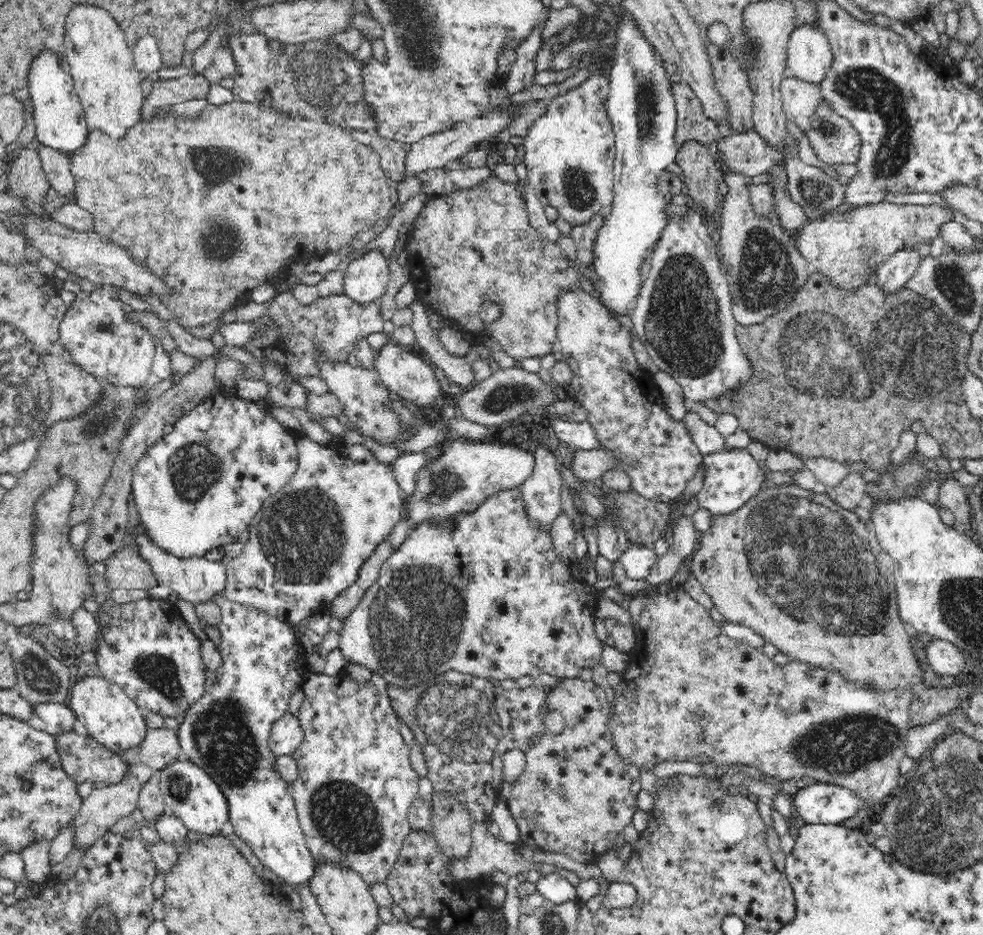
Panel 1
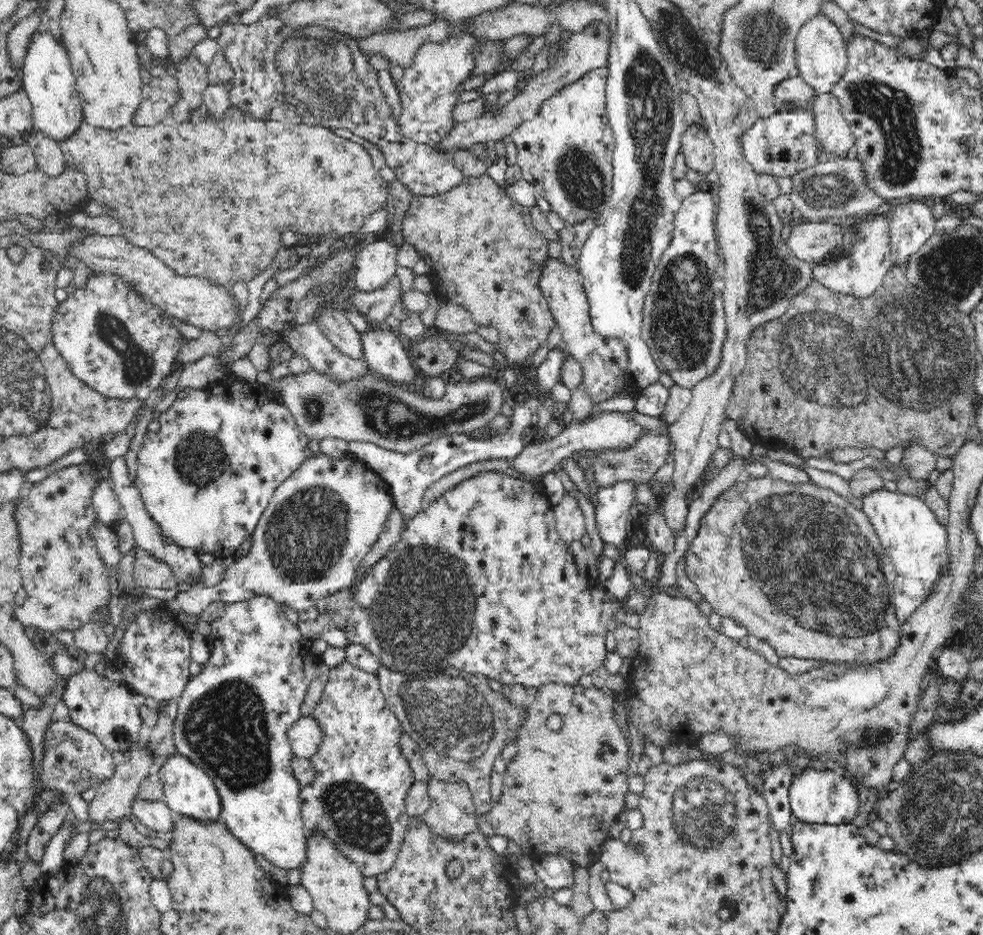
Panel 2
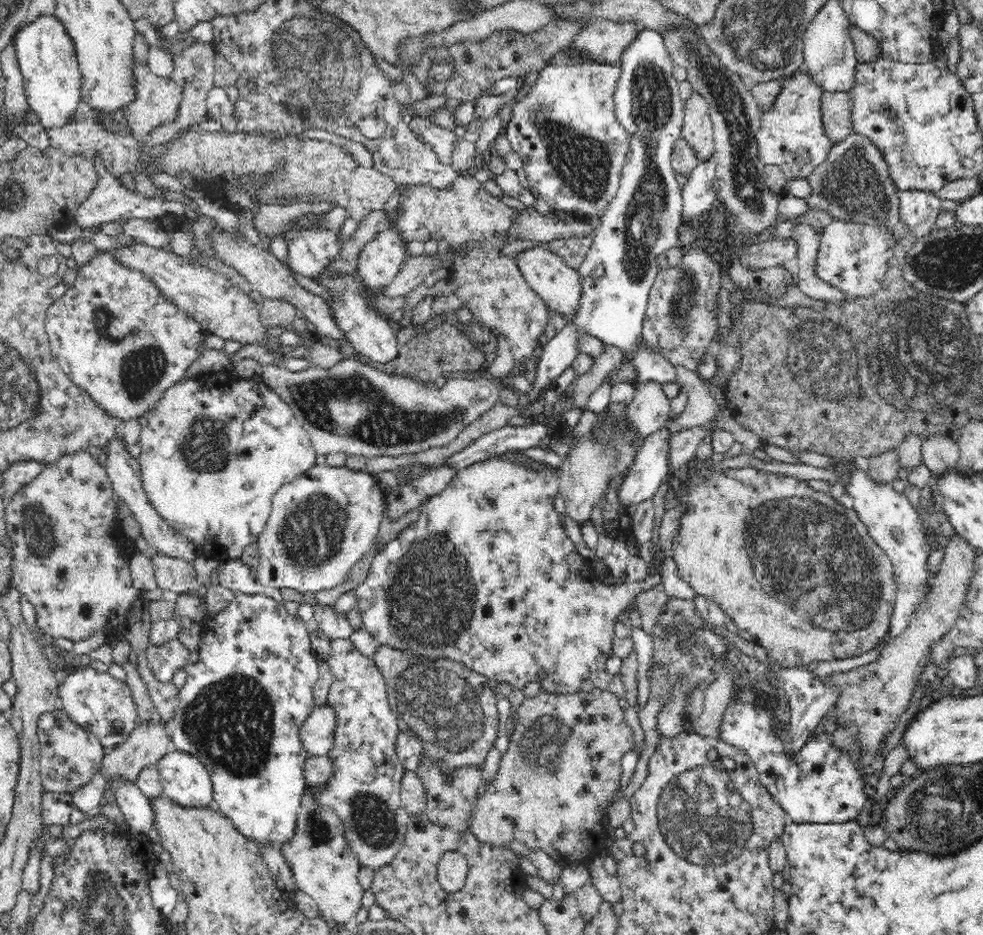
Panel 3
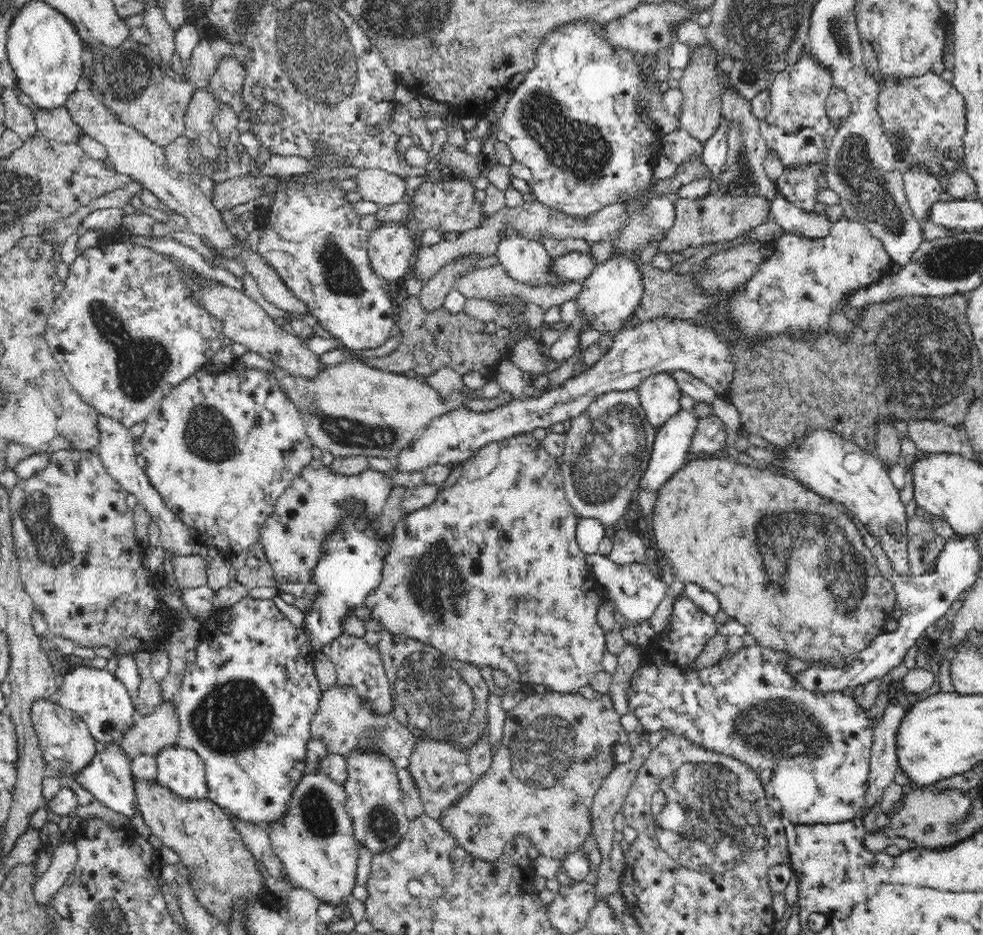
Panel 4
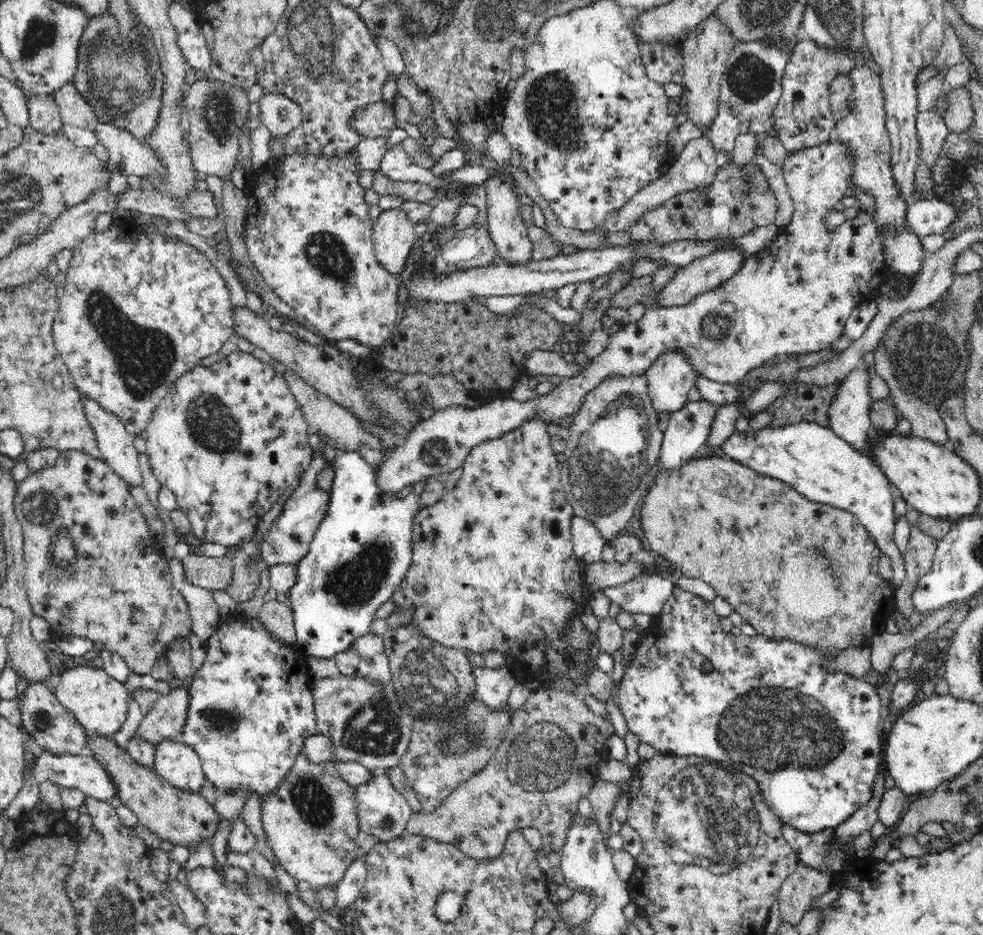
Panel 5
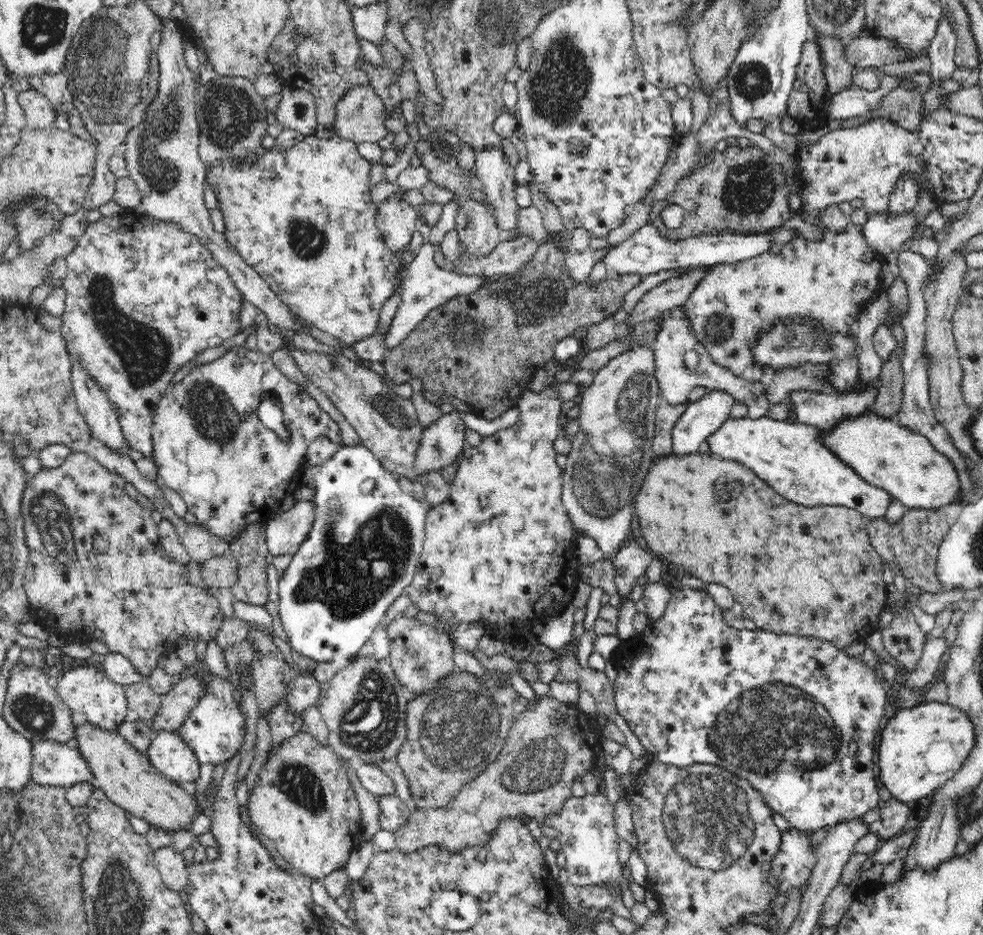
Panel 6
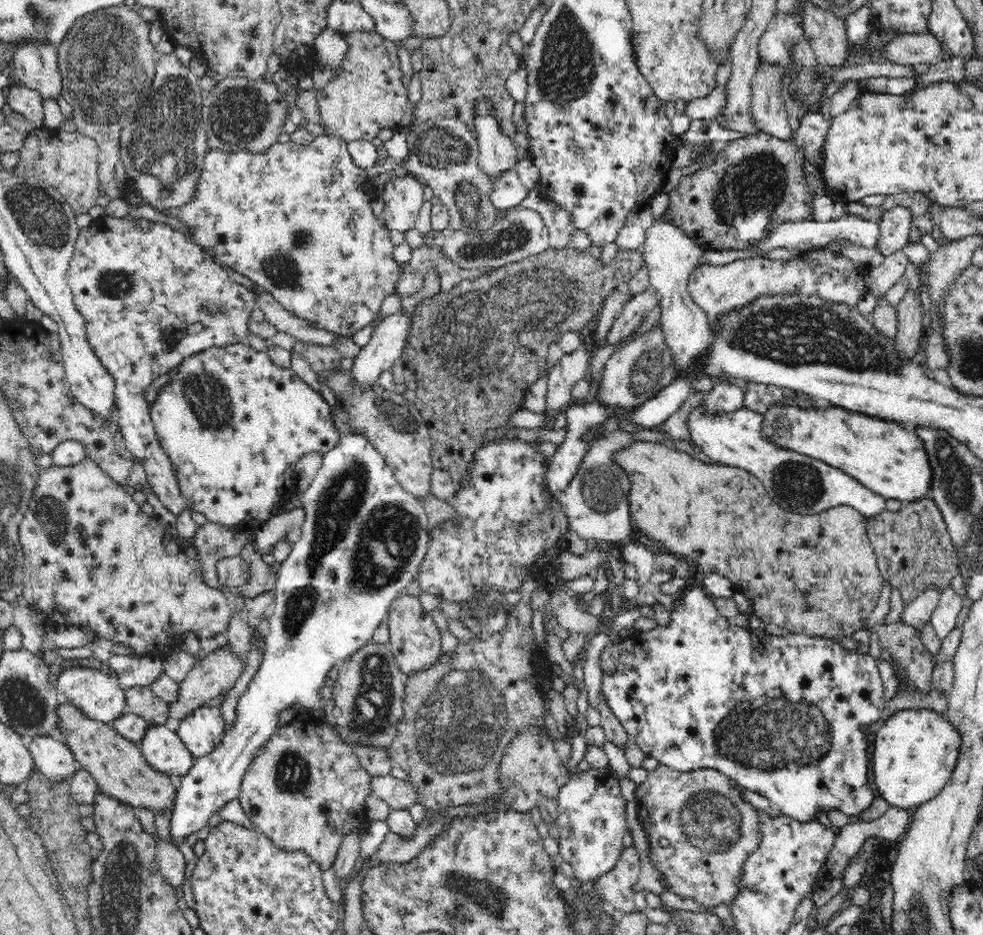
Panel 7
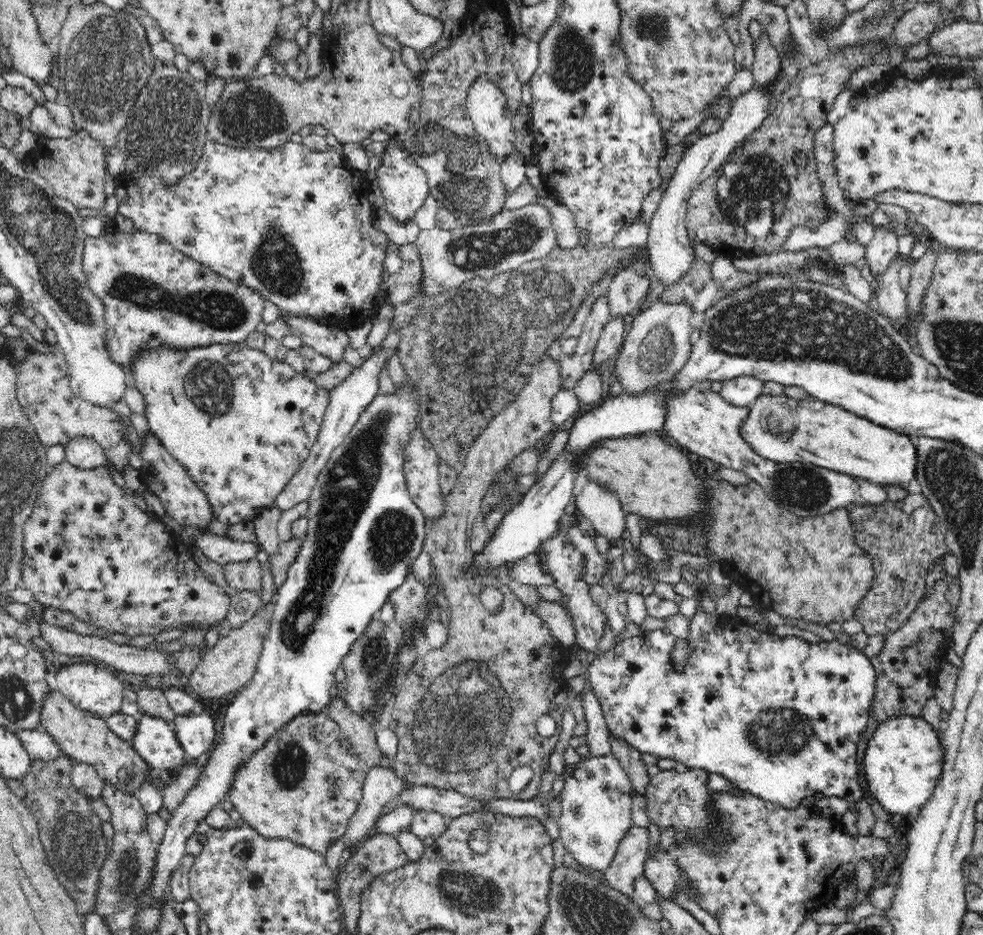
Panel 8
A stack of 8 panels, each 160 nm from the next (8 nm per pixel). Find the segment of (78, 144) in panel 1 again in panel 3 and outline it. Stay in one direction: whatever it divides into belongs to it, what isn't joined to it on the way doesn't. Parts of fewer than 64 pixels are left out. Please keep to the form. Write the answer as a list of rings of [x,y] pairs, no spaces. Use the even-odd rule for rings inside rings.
[[[55,15],[41,16],[16,32],[16,50],[25,93],[32,109],[31,120],[46,130],[64,128],[74,122],[81,100],[81,76],[72,39]]]

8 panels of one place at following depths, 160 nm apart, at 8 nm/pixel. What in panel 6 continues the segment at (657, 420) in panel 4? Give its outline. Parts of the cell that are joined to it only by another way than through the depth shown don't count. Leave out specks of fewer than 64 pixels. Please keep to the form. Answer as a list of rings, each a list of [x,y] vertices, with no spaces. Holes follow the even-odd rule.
[[[677,306],[662,315],[662,325],[660,325],[658,337],[655,338],[652,347],[654,349],[654,363],[656,363],[656,381],[660,387],[660,396],[663,403],[672,405],[682,404],[688,400],[690,390],[695,386],[705,386],[708,390],[726,391],[732,394],[736,403],[745,404],[749,416],[756,420],[766,417],[770,410],[770,401],[766,395],[764,384],[745,380],[742,375],[730,373],[724,366],[716,364],[712,357],[705,352],[704,345],[696,340],[696,335],[689,328],[688,317],[684,316],[684,307]]]

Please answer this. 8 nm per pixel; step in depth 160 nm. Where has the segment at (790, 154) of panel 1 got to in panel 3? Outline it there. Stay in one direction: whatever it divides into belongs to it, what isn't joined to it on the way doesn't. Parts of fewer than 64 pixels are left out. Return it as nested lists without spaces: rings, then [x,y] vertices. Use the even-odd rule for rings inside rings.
[[[848,136],[838,146],[833,146],[827,159],[816,166],[806,178],[810,184],[810,196],[805,201],[807,211],[824,210],[833,219],[858,224],[883,224],[902,239],[904,225],[898,221],[899,192],[888,179],[888,166],[880,157],[878,149],[860,136]]]

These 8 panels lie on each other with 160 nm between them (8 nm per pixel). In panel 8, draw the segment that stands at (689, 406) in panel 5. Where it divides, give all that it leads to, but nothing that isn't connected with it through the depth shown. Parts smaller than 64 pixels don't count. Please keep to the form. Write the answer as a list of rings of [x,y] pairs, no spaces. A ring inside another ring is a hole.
[[[736,377],[723,381],[719,393],[731,405],[750,407],[761,395],[762,386],[764,386],[764,381],[756,379],[756,377]]]

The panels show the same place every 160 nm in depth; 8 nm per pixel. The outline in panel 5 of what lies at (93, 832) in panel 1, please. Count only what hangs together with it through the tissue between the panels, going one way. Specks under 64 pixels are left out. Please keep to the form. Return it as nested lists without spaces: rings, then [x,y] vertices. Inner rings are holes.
[[[174,685],[168,694],[160,695],[150,711],[144,714],[134,730],[134,737],[156,747],[160,742],[178,740],[188,710],[188,693],[184,685]]]

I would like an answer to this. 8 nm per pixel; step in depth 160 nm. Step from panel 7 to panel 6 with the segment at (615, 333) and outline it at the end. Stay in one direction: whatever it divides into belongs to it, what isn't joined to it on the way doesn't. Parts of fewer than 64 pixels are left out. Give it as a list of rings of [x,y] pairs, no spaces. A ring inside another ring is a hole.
[[[694,268],[682,276],[671,278],[648,290],[638,300],[632,312],[628,314],[625,324],[646,322],[650,318],[664,315],[677,306],[684,306],[690,293],[704,280],[708,270],[710,268]]]

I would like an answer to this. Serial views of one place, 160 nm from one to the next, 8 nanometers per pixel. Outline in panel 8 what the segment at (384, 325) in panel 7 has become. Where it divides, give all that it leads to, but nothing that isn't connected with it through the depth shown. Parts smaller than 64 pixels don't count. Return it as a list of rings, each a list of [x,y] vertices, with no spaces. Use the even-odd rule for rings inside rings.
[[[384,349],[374,353],[357,369],[353,368],[353,371],[330,391],[330,402],[320,427],[319,437],[316,439],[314,446],[311,448],[311,453],[308,455],[307,460],[303,462],[299,472],[291,478],[284,490],[276,497],[274,506],[277,506],[282,511],[288,511],[290,508],[305,504],[308,501],[308,496],[311,494],[314,484],[316,484],[316,478],[320,476],[320,472],[332,456],[331,452],[336,446],[340,446],[340,443],[350,434],[352,427],[356,425],[360,416],[377,395],[378,373],[384,363],[388,365],[388,359],[391,355],[392,352]]]

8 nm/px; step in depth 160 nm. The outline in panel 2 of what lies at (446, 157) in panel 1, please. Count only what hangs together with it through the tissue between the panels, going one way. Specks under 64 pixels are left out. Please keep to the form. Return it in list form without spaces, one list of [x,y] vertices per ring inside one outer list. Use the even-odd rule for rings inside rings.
[[[592,22],[564,41],[562,48],[556,52],[555,63],[532,76],[525,89],[502,108],[496,109],[494,106],[491,110],[484,111],[479,118],[454,123],[453,128],[438,143],[432,145],[432,148],[438,154],[453,157],[459,150],[470,151],[474,144],[484,145],[486,142],[496,143],[503,140],[505,136],[512,135],[520,124],[538,116],[541,106],[559,90],[580,80],[588,71],[606,67],[607,62],[608,25],[605,22]]]

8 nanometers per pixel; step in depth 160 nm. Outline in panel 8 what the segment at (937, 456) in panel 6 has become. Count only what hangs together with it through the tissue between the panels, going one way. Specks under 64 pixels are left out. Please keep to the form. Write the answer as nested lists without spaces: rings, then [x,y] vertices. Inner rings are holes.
[[[760,395],[749,407],[742,435],[756,454],[772,462],[808,463],[877,485],[908,487],[916,474],[917,448],[906,434],[814,399],[807,402],[787,395]]]

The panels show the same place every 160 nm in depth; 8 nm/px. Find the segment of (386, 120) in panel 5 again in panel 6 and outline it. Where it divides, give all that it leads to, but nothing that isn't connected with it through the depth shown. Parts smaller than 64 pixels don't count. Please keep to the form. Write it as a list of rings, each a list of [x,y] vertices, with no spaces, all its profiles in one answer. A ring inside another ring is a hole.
[[[354,85],[335,104],[336,133],[354,142],[378,143],[387,136],[384,122],[391,112],[371,85]]]

